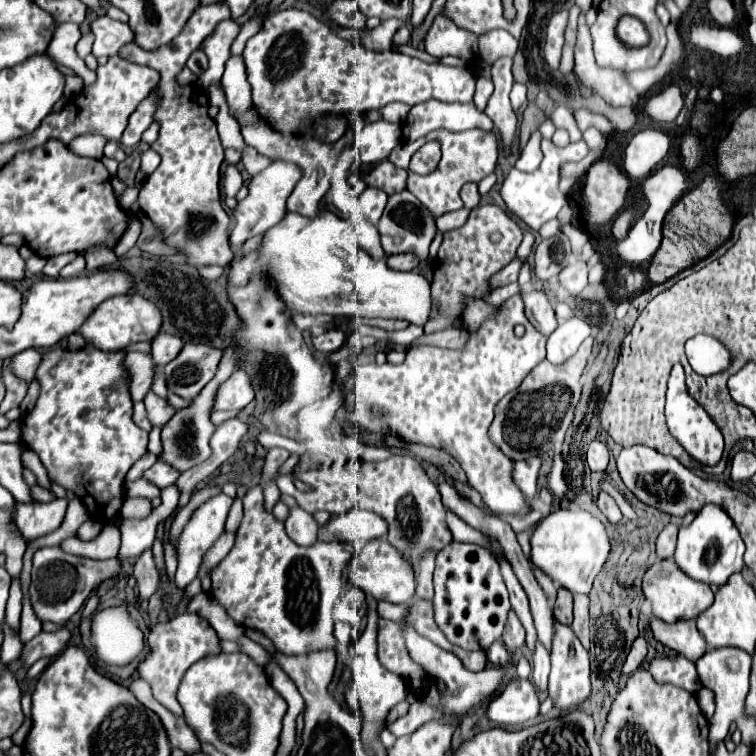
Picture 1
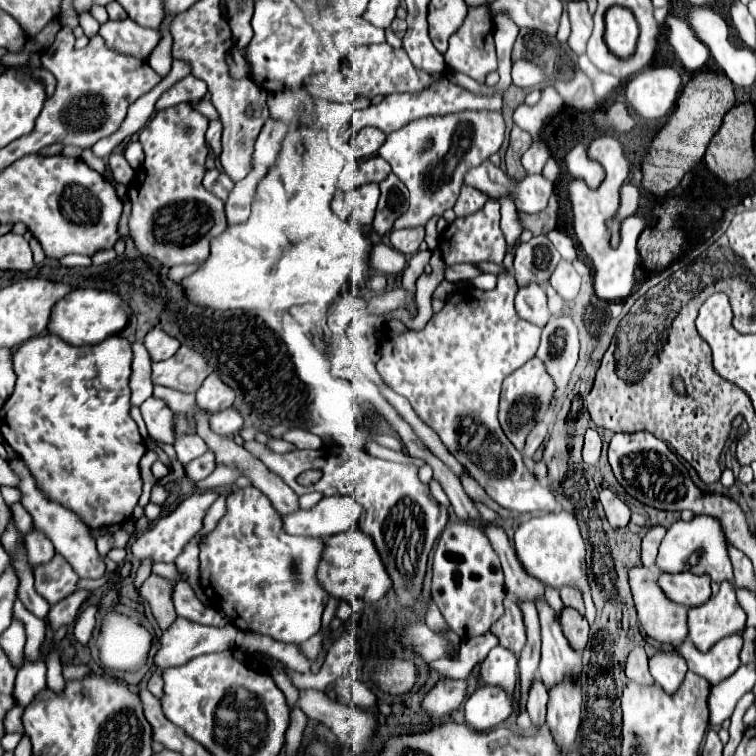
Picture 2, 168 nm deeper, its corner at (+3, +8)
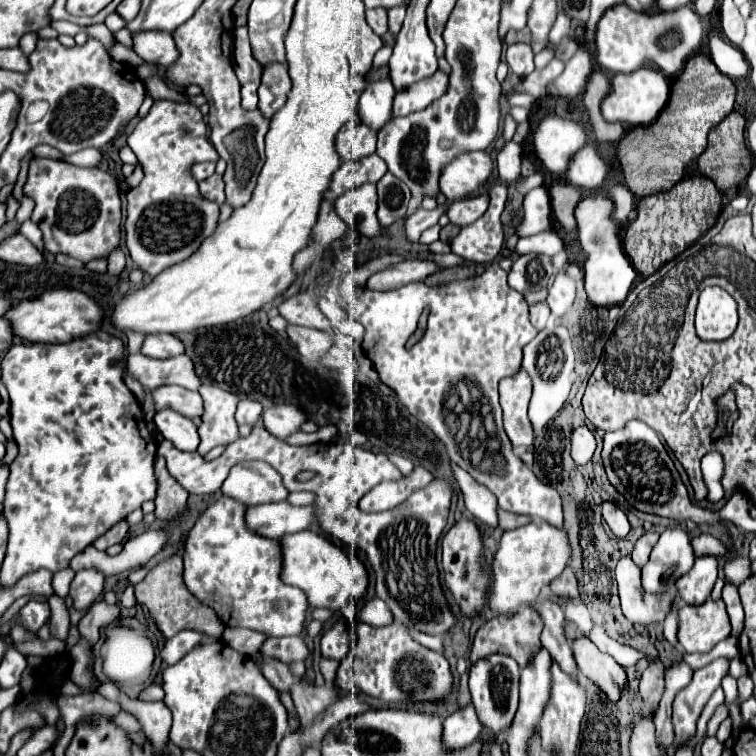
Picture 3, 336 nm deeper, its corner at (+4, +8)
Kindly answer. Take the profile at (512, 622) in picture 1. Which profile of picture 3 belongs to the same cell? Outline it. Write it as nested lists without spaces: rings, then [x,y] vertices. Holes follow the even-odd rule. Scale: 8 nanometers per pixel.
[[[532,605],[522,607],[520,613],[516,613],[514,617],[492,617],[474,635],[474,643],[472,643],[472,651],[470,651],[470,663],[474,665],[478,659],[484,659],[492,653],[500,653],[500,655],[512,657],[520,667],[526,667],[530,663],[532,655],[536,655],[536,651],[542,649],[542,643],[540,643],[542,627],[544,627],[544,621]]]

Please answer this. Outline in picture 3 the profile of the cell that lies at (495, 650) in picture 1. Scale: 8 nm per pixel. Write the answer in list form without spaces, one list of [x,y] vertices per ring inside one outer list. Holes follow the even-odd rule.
[[[490,655],[480,659],[480,663],[472,665],[470,693],[472,693],[472,705],[478,713],[482,727],[490,729],[496,735],[508,729],[508,723],[512,723],[518,709],[518,681],[520,681],[520,667],[514,659],[508,659],[506,655]]]

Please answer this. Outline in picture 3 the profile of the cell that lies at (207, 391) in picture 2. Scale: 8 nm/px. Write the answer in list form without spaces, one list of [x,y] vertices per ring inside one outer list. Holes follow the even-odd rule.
[[[202,385],[200,395],[204,399],[204,415],[198,427],[202,439],[198,453],[206,455],[212,447],[238,439],[238,425],[234,419],[238,399],[236,395],[214,385]]]

